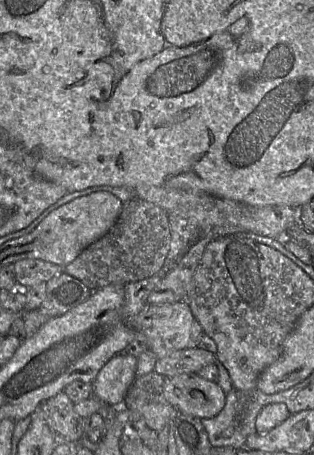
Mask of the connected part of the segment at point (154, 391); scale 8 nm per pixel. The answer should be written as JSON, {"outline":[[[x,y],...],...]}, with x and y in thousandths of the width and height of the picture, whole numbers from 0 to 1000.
{"outline":[[[484,815],[430,829],[392,881],[392,892],[439,905],[465,934],[497,949],[573,908],[522,873],[525,829]]]}

